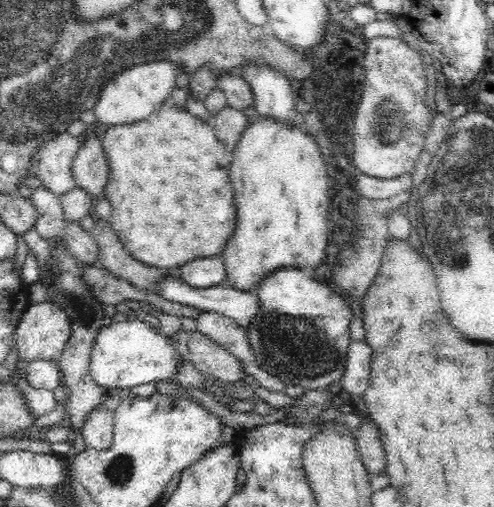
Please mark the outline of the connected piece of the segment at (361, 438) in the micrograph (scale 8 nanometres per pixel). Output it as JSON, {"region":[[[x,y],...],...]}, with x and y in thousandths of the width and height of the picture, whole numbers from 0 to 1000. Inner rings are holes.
{"region":[[[735,824],[733,834],[717,848],[723,888],[735,917],[749,935],[761,937],[781,931],[783,901],[767,856],[767,846],[749,824]]]}

